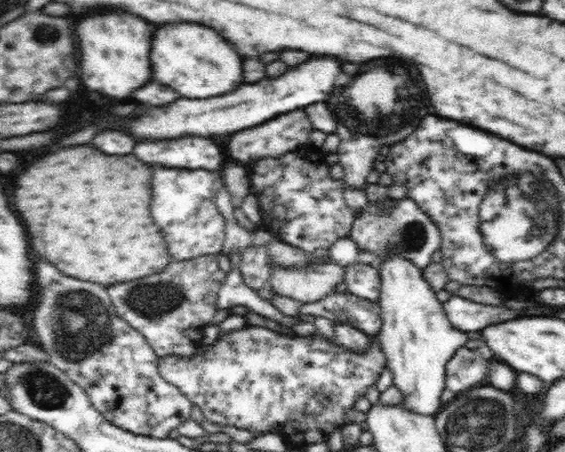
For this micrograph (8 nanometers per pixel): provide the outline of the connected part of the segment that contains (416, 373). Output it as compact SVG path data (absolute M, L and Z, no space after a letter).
M391 246L383 254L383 260L378 263L378 270L382 285L378 306L383 324L381 331L372 338L375 338L385 354L386 366L393 375L393 384L403 393L404 406L411 408L419 415L429 415L435 418L444 405L441 402L441 394L445 390L445 368L456 353L465 347L467 341L475 336L473 333L453 329L445 315L444 304L439 302L436 292L425 281L423 269L401 255L395 246Z

